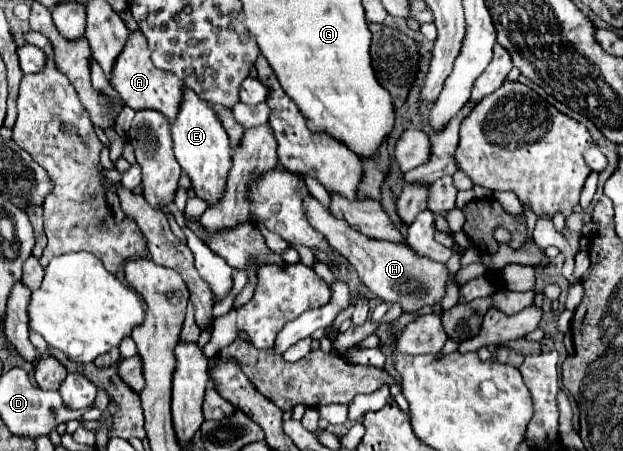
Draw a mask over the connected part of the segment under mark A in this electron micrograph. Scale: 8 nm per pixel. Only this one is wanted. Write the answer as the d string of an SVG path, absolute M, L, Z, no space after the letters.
M139 30L129 32L121 54L115 58L109 84L111 84L111 88L115 88L119 92L121 100L133 110L143 110L143 108L159 110L171 122L175 120L175 116L179 112L179 100L181 100L181 94L183 94L183 82L173 72L165 72L165 70L155 68L155 64L149 58L147 40Z

